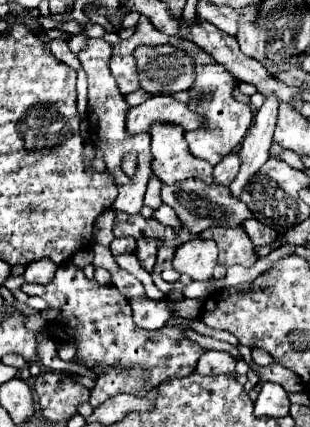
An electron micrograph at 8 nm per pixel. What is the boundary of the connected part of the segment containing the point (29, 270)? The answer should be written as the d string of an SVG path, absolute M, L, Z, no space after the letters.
M40 259L40 261L34 261L26 267L26 273L24 273L24 279L28 283L38 283L38 285L46 285L52 281L54 273L56 273L58 265L52 261L52 259Z

